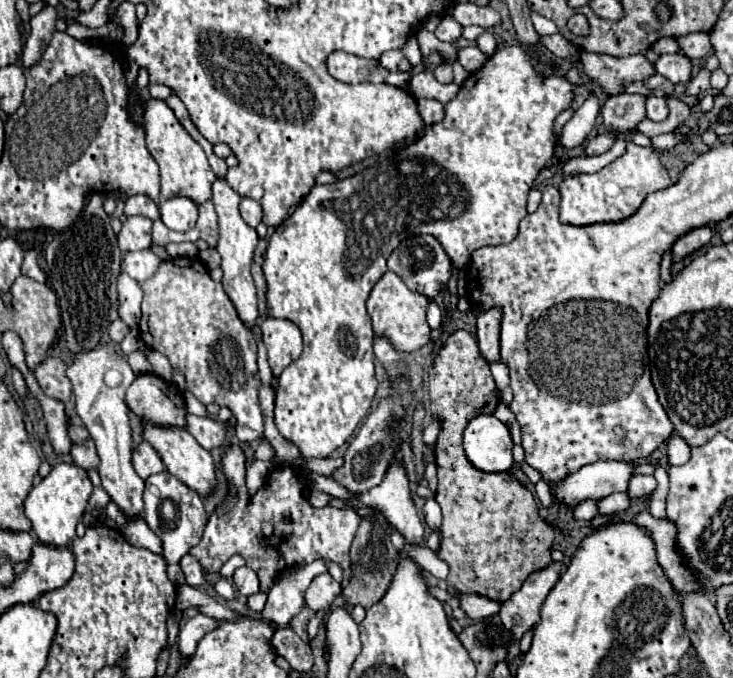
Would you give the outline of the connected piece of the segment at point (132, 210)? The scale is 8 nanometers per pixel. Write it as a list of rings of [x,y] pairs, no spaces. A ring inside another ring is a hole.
[[[136,194],[132,198],[126,200],[124,204],[124,214],[126,216],[148,216],[150,220],[158,220],[160,218],[160,208],[158,204],[154,204],[154,200],[150,200],[150,196],[142,196],[142,194]]]

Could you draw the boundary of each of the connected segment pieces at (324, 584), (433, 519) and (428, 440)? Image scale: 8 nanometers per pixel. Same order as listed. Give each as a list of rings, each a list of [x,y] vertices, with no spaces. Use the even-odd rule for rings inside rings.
[[[318,574],[308,586],[308,590],[304,594],[304,602],[314,612],[318,612],[322,608],[328,610],[336,602],[340,592],[342,592],[340,584],[330,574]]]
[[[434,498],[426,500],[422,514],[424,514],[426,524],[428,524],[432,530],[438,530],[438,528],[440,528],[440,524],[442,524],[442,514],[440,514],[440,506],[438,506],[438,502],[436,502]]]
[[[430,422],[430,426],[424,430],[424,434],[422,434],[422,442],[426,444],[426,446],[432,446],[434,442],[436,442],[436,436],[438,436],[438,432],[440,432],[440,422]]]

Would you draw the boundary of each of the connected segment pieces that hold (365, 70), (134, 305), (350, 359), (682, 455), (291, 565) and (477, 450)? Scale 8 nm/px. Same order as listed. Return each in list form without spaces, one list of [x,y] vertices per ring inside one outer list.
[[[332,52],[328,56],[328,72],[346,84],[360,84],[360,82],[386,82],[392,86],[400,86],[410,80],[410,72],[388,72],[378,64],[378,60],[358,58],[346,52]]]
[[[120,274],[117,282],[118,291],[118,316],[126,324],[138,324],[140,322],[140,302],[142,302],[142,290],[138,282],[127,274]]]
[[[506,46],[506,48],[498,50],[494,56],[490,56],[490,60],[462,84],[458,96],[444,106],[442,122],[426,126],[424,132],[416,140],[396,148],[386,160],[382,160],[362,172],[356,172],[354,176],[336,180],[332,184],[314,184],[314,188],[308,192],[308,196],[302,200],[302,204],[292,212],[292,216],[288,220],[284,220],[282,226],[278,226],[274,230],[274,234],[268,240],[268,252],[266,252],[266,262],[264,262],[264,276],[268,282],[268,306],[270,306],[268,316],[292,320],[302,330],[302,336],[304,336],[302,356],[296,362],[292,362],[278,378],[274,422],[278,426],[280,434],[284,438],[292,440],[300,448],[304,458],[312,458],[312,456],[322,458],[322,454],[332,454],[338,446],[342,446],[354,434],[356,426],[370,410],[370,402],[376,394],[376,378],[374,378],[374,354],[372,354],[374,332],[372,332],[370,316],[366,312],[366,300],[368,300],[368,294],[374,288],[374,284],[384,276],[388,256],[402,242],[402,238],[406,238],[410,234],[406,224],[414,222],[414,228],[418,228],[418,222],[420,222],[420,234],[434,236],[442,244],[446,254],[450,256],[452,264],[458,268],[464,268],[470,262],[470,254],[482,246],[510,244],[518,234],[520,220],[528,214],[526,212],[526,196],[532,188],[532,182],[538,176],[538,172],[546,166],[546,162],[554,156],[554,146],[556,146],[554,134],[552,134],[554,118],[570,106],[572,98],[574,98],[572,86],[564,76],[554,72],[550,78],[542,78],[536,72],[536,64],[532,62],[532,58],[526,54],[526,50],[522,46]]]
[[[674,436],[668,440],[668,462],[672,466],[680,466],[680,464],[686,464],[690,460],[690,446],[680,438],[680,436]]]
[[[232,444],[224,448],[222,470],[230,484],[228,496],[208,518],[202,540],[190,548],[190,554],[200,562],[204,572],[218,572],[230,556],[240,554],[246,560],[246,566],[258,574],[260,592],[268,592],[274,586],[276,576],[294,574],[298,568],[318,558],[332,560],[342,570],[350,568],[348,550],[360,526],[360,516],[350,508],[314,508],[308,502],[310,482],[302,470],[292,468],[290,464],[274,468],[254,496],[248,496],[244,482],[246,456],[240,446]]]
[[[480,414],[464,430],[468,460],[484,472],[506,472],[512,468],[512,438],[504,422],[494,414]]]

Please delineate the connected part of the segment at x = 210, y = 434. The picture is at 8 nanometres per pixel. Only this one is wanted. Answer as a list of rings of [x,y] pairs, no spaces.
[[[186,416],[186,430],[198,440],[200,446],[206,450],[224,446],[224,424],[222,422],[210,422],[210,418],[200,418],[200,416]]]

